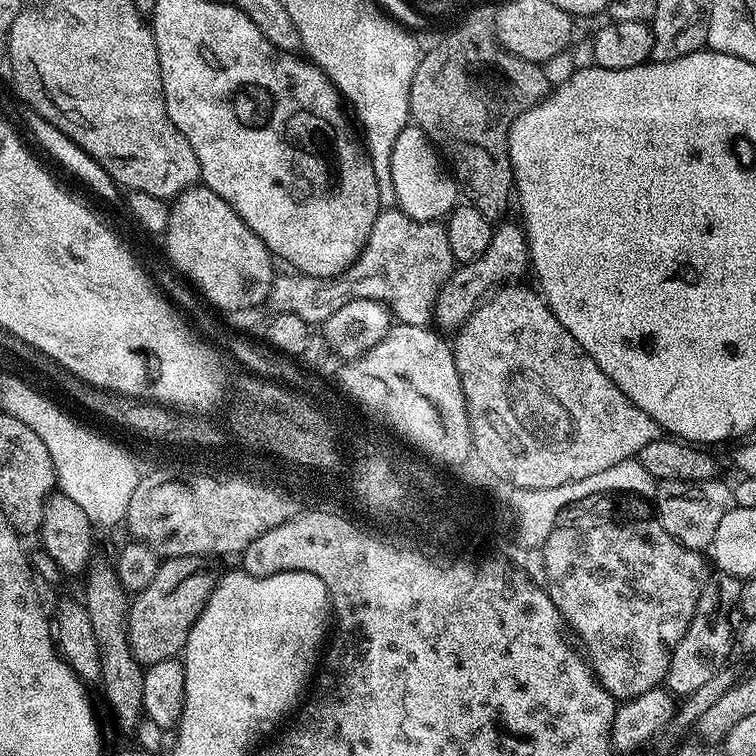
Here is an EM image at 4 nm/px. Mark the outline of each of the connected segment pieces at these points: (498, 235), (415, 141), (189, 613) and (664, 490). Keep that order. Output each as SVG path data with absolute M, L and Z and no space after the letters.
M500 222L493 227L490 244L485 253L476 261L460 264L449 276L447 282L436 299L435 323L441 329L459 330L472 317L477 308L492 295L493 292L515 285L524 275L530 272L530 257L528 255L528 237L519 223L504 224Z
M415 126L404 128L402 134L394 138L394 146L390 150L391 188L396 195L395 207L412 220L443 221L458 204L458 184L453 173L446 167L436 145L421 128Z
M169 556L157 567L150 586L135 593L128 606L128 646L137 662L147 666L179 657L192 623L200 616L208 592L198 578L201 561L195 556Z
M719 478L710 480L661 480L656 485L656 523L677 540L682 546L697 550L711 549L714 530L718 530L718 522L726 518L726 514L734 507L732 498L733 485L723 484Z

